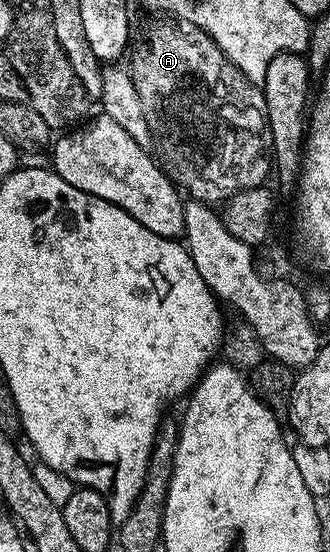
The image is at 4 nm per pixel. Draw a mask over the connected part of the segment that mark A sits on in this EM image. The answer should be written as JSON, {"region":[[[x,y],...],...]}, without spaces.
{"region":[[[191,24],[178,25],[152,25],[144,33],[144,41],[140,41],[136,45],[136,50],[132,53],[132,65],[130,64],[130,72],[132,75],[132,82],[138,91],[138,99],[142,99],[142,115],[146,115],[146,123],[148,124],[148,131],[150,134],[151,144],[156,144],[156,149],[160,152],[158,154],[159,164],[162,166],[164,172],[168,177],[189,198],[205,203],[222,203],[236,193],[240,193],[243,189],[259,189],[265,184],[264,181],[268,177],[268,172],[273,172],[273,152],[271,127],[268,125],[267,107],[264,101],[263,92],[253,82],[249,81],[244,76],[243,71],[236,65],[229,61],[228,57],[220,50],[214,39],[208,36],[204,30],[197,28]]]}

